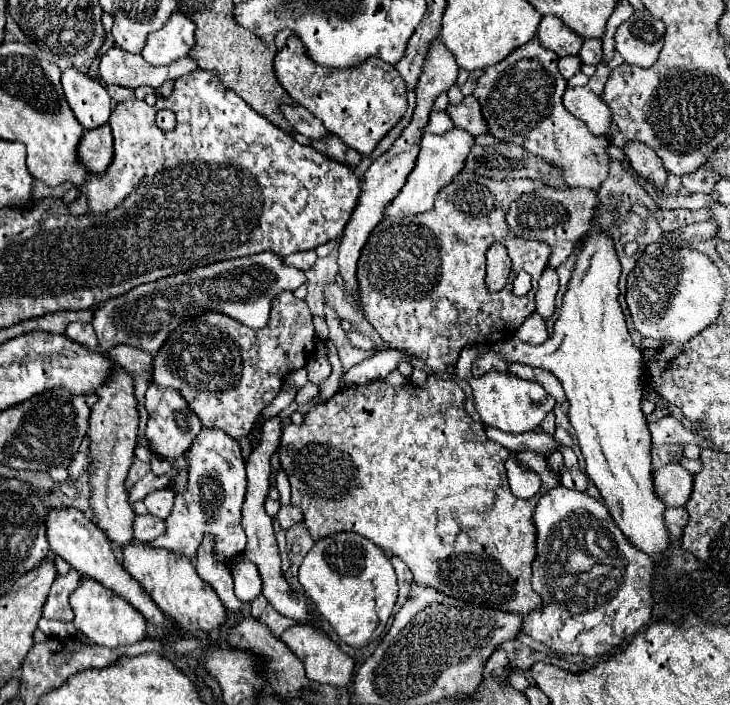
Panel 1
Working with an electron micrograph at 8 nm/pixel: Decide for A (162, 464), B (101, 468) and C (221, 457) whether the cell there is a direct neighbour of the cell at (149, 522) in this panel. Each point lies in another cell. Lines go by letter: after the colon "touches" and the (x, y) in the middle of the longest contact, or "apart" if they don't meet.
A: apart
B: touches (132, 527)
C: touches (160, 534)

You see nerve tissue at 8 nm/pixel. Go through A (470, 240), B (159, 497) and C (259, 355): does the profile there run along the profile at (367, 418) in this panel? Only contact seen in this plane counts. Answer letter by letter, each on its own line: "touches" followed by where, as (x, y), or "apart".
A: touches (437, 372)
B: apart
C: apart

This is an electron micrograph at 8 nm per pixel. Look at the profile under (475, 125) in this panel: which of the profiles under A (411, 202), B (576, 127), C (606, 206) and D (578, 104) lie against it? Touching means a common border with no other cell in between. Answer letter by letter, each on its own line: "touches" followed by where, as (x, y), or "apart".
A: touches (464, 130)
B: touches (481, 112)
C: apart
D: apart

